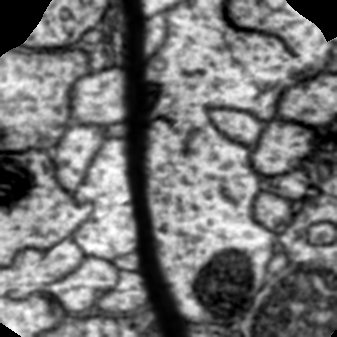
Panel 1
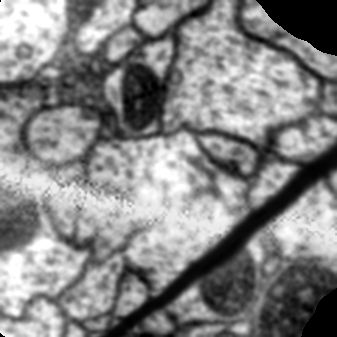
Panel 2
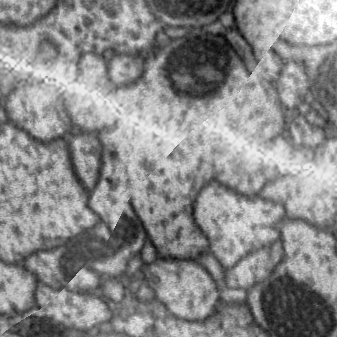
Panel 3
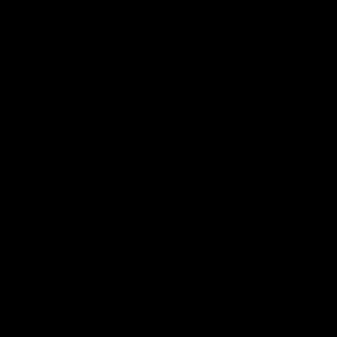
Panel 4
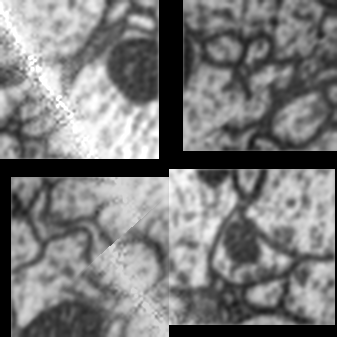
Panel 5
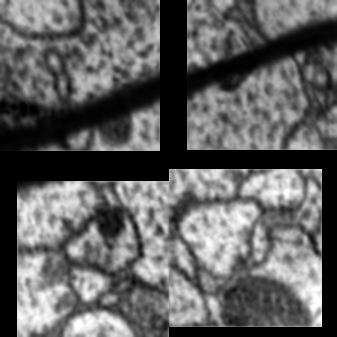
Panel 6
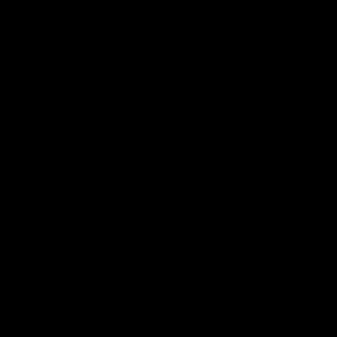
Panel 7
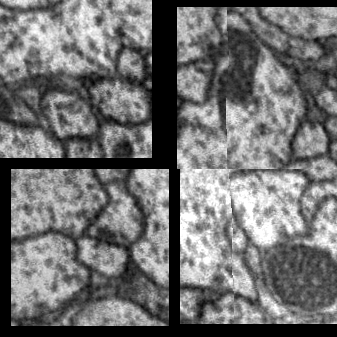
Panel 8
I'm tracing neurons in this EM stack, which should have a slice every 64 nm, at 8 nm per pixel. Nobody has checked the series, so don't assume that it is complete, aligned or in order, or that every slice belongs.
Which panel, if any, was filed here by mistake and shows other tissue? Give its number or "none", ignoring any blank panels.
none

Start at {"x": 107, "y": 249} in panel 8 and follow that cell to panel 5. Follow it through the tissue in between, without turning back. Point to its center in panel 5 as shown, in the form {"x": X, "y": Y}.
{"x": 267, "y": 295}

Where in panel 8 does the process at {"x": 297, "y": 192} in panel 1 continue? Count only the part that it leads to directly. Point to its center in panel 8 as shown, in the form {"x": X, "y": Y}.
{"x": 131, "y": 66}

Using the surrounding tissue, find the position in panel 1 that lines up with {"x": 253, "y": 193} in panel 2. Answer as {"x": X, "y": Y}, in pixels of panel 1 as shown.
{"x": 249, "y": 155}

